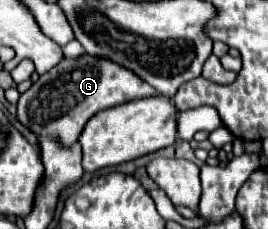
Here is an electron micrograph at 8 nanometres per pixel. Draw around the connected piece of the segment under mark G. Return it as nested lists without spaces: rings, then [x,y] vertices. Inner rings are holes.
[[[85,54],[77,60],[65,58],[55,68],[41,74],[41,78],[25,94],[21,94],[17,102],[17,120],[35,136],[51,136],[59,144],[71,146],[77,142],[87,120],[99,110],[151,96],[157,96],[155,88],[133,72],[117,66],[115,62]]]

